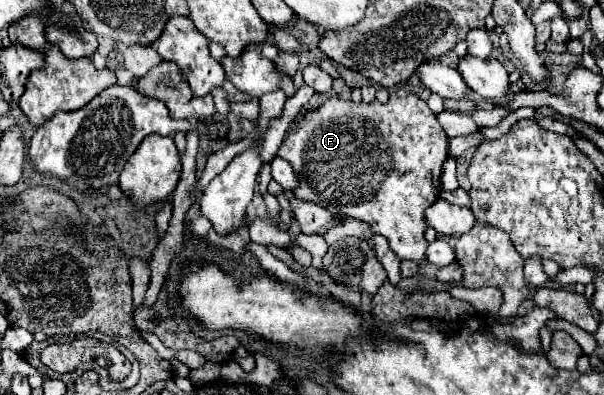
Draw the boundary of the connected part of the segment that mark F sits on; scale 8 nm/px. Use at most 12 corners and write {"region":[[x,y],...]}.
{"region":[[415,93],[331,97],[277,155],[295,197],[427,263],[447,135]]}

